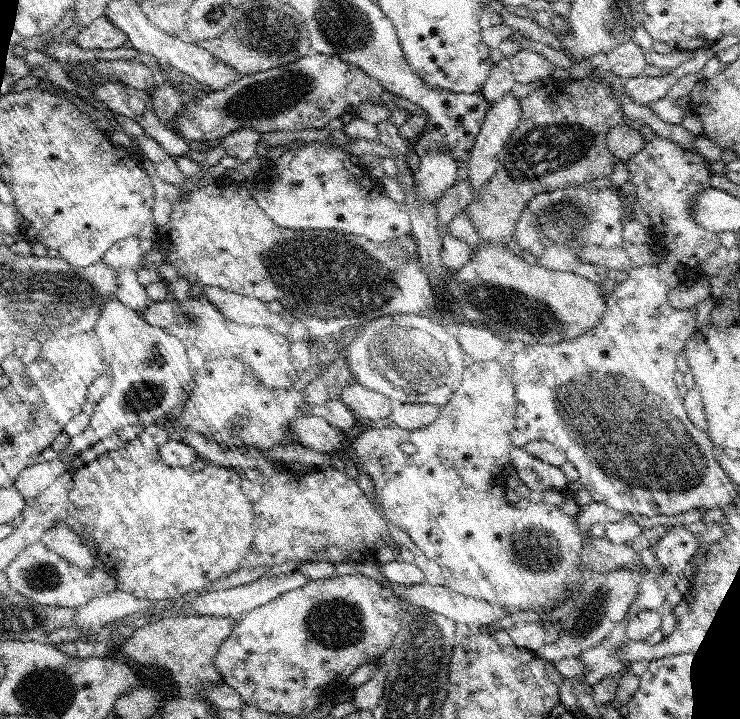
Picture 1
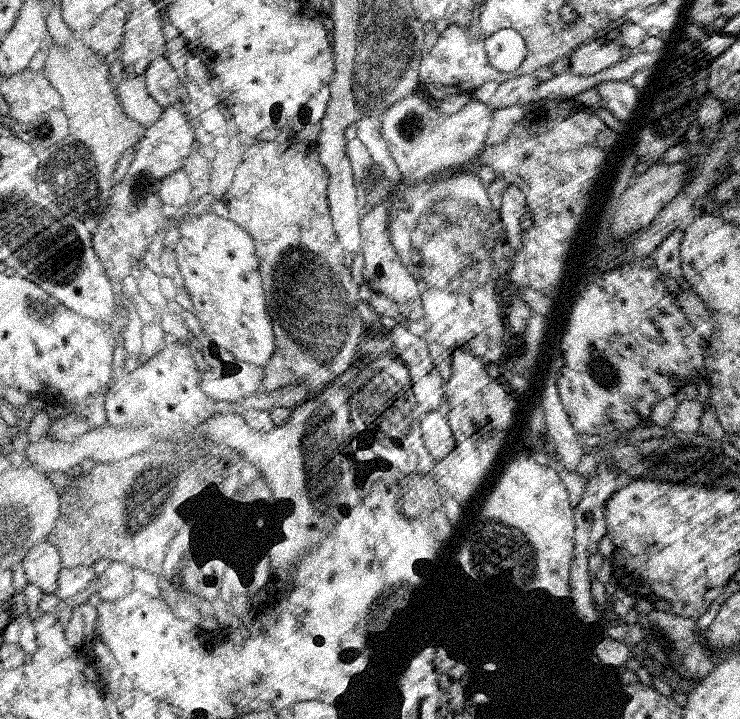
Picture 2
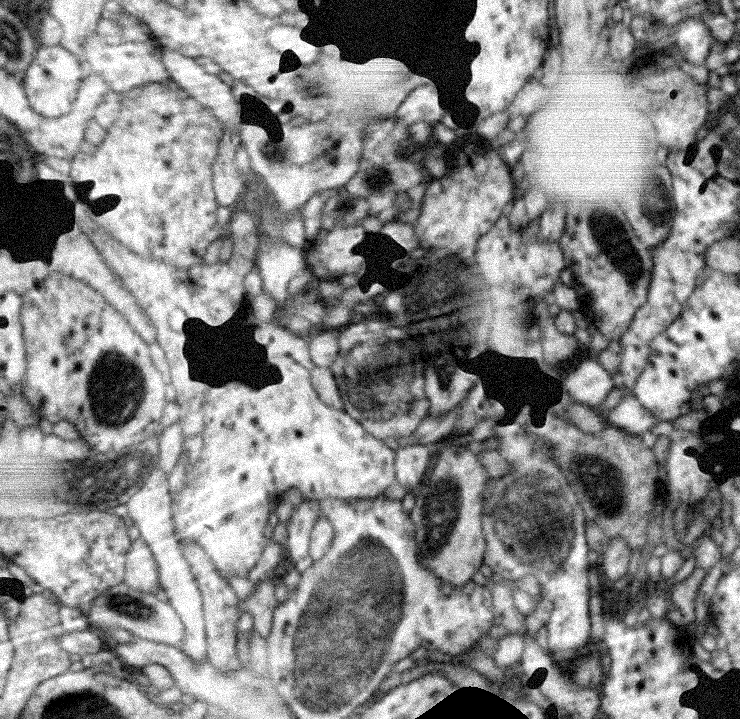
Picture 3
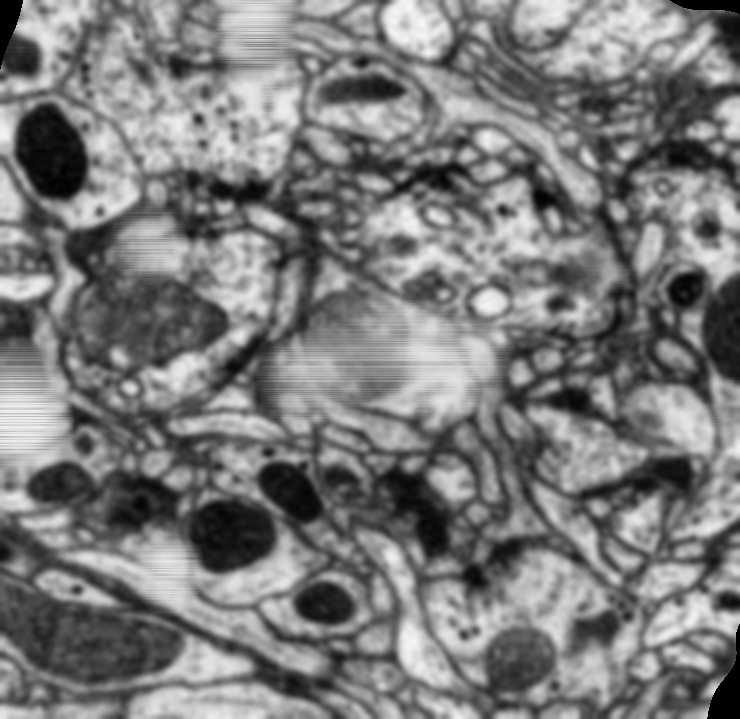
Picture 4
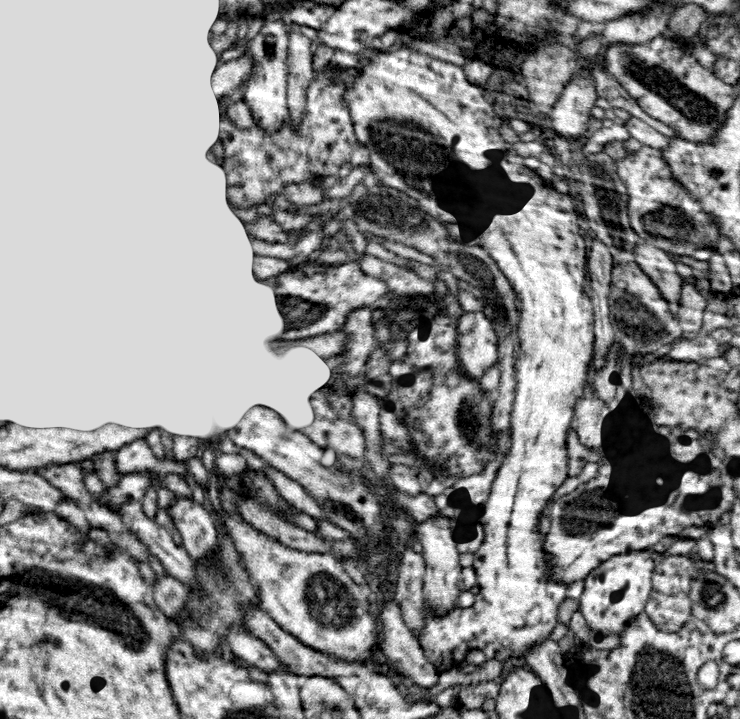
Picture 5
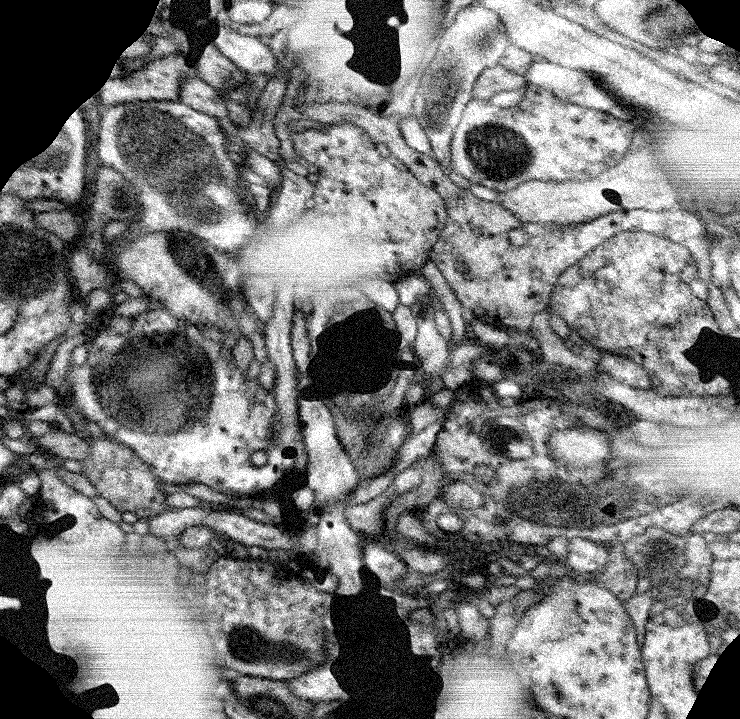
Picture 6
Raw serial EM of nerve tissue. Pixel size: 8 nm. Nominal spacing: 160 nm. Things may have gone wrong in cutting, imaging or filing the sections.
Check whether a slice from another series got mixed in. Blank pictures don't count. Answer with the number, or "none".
5

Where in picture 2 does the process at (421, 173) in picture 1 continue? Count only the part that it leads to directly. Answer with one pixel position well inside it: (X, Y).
(224, 385)

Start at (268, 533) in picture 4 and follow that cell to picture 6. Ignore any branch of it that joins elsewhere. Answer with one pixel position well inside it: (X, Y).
(634, 182)

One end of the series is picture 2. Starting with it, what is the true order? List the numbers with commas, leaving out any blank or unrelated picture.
2, 1, 3, 6, 4

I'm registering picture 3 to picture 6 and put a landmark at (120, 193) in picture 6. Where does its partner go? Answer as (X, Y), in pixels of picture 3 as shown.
(396, 659)

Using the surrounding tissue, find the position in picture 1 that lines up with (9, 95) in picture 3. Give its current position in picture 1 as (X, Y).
(51, 631)

